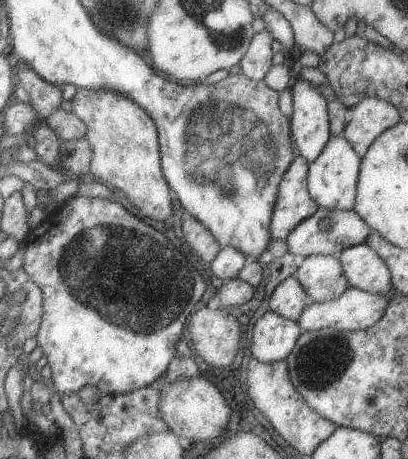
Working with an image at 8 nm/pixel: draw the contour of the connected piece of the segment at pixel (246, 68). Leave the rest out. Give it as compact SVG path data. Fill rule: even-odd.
M266 30L252 36L246 53L237 63L242 75L254 81L263 79L266 72L273 66L270 62L273 54L270 43L272 38Z

